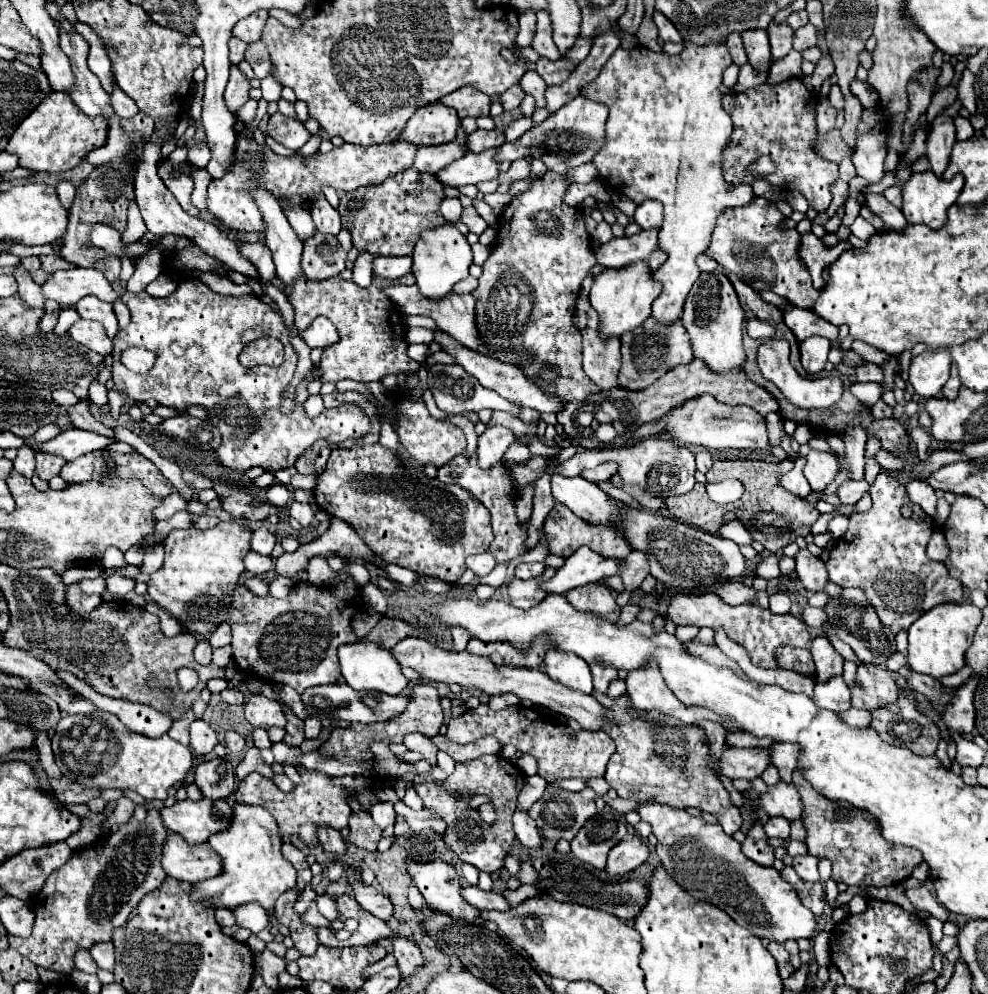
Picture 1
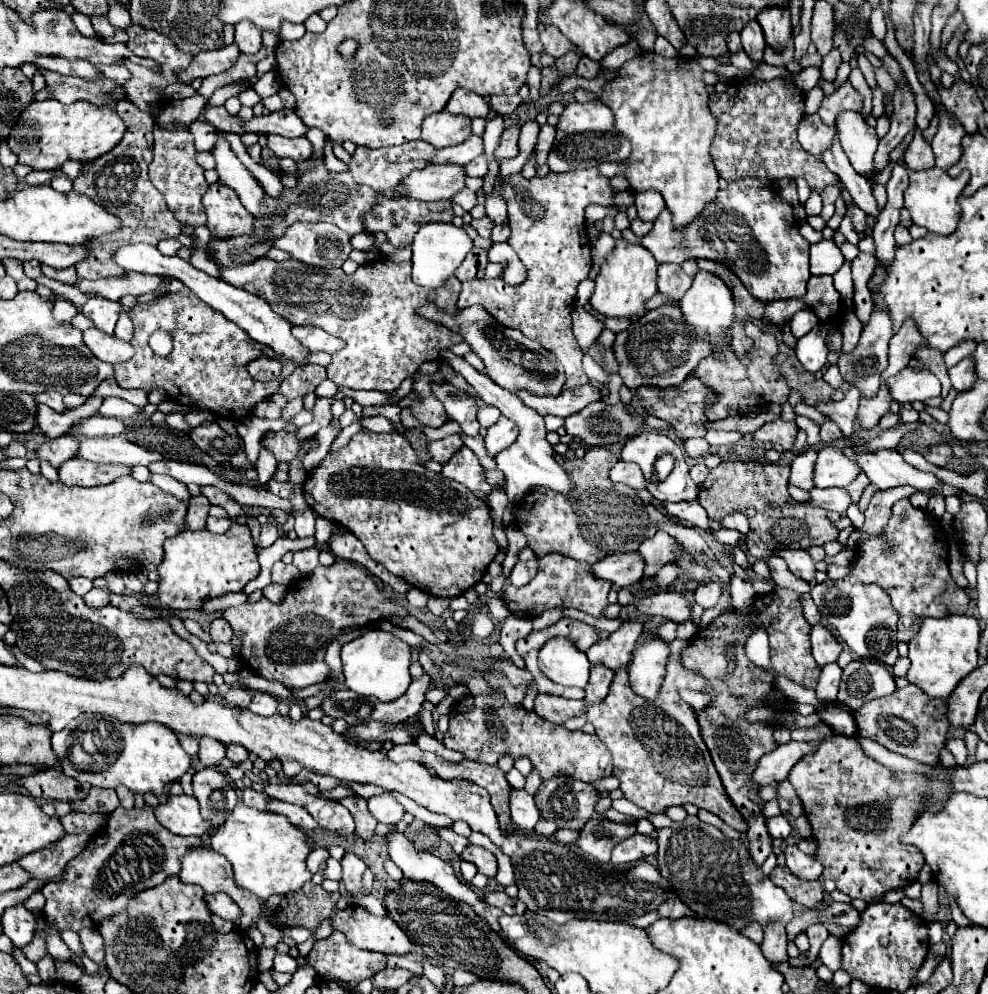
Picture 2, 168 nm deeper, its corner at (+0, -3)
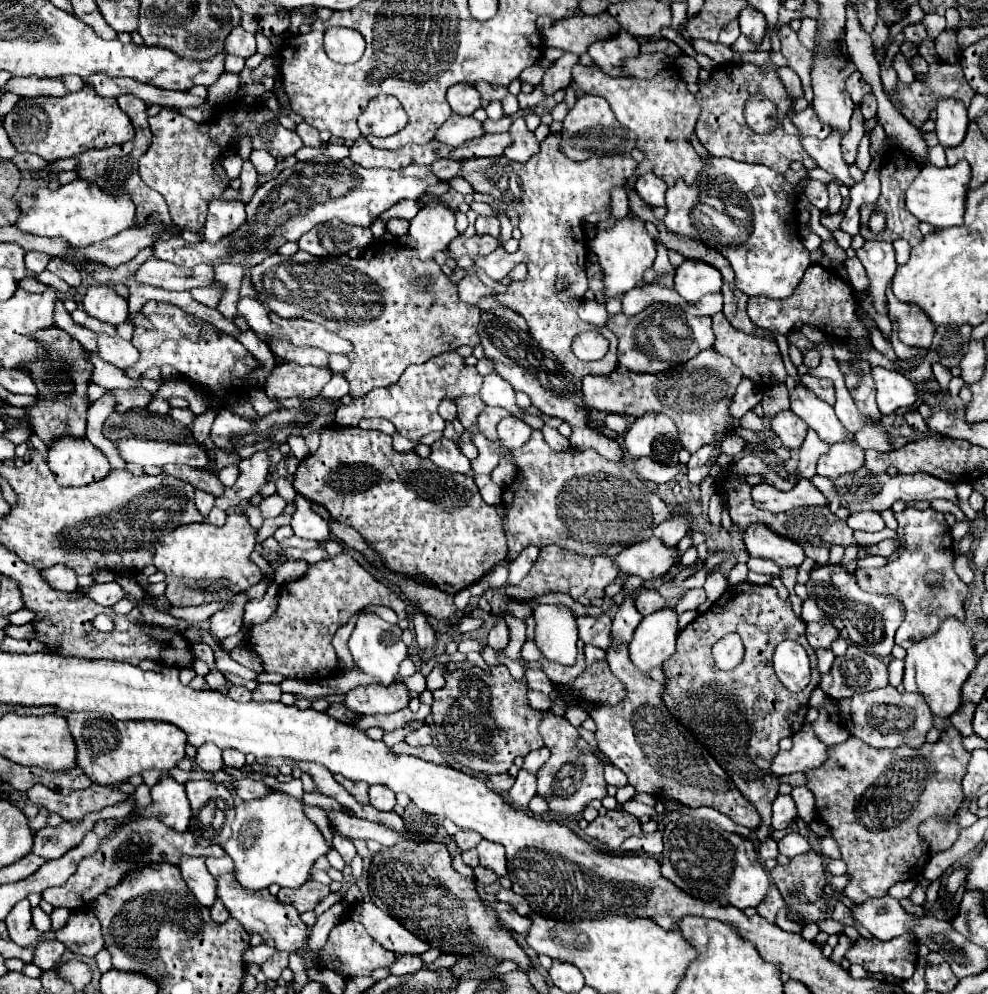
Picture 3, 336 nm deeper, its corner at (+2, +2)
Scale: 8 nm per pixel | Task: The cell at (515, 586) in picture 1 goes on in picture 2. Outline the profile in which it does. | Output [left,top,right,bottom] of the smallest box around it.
[503,554,611,618]

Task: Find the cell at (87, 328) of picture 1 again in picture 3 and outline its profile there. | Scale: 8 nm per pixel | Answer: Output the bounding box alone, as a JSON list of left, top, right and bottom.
[97,333,139,369]

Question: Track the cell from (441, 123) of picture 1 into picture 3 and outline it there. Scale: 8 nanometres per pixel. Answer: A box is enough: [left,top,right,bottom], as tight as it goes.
[435,115,483,147]

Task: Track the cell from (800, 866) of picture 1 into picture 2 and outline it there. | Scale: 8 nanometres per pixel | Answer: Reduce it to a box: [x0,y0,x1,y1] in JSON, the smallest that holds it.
[783,844,823,880]

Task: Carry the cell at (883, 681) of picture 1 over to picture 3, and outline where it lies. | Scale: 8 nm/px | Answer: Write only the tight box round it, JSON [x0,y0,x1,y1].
[819,645,889,701]

